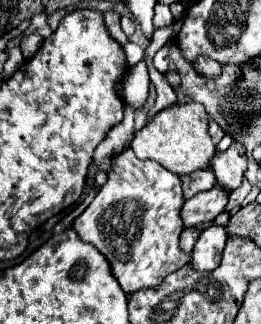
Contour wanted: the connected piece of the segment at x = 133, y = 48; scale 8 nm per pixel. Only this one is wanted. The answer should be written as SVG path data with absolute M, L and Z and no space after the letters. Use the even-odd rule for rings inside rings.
M135 43L123 45L123 51L125 51L125 59L127 59L125 65L129 65L129 69L135 67L141 61L141 57L143 57L143 49L139 45L135 45Z

